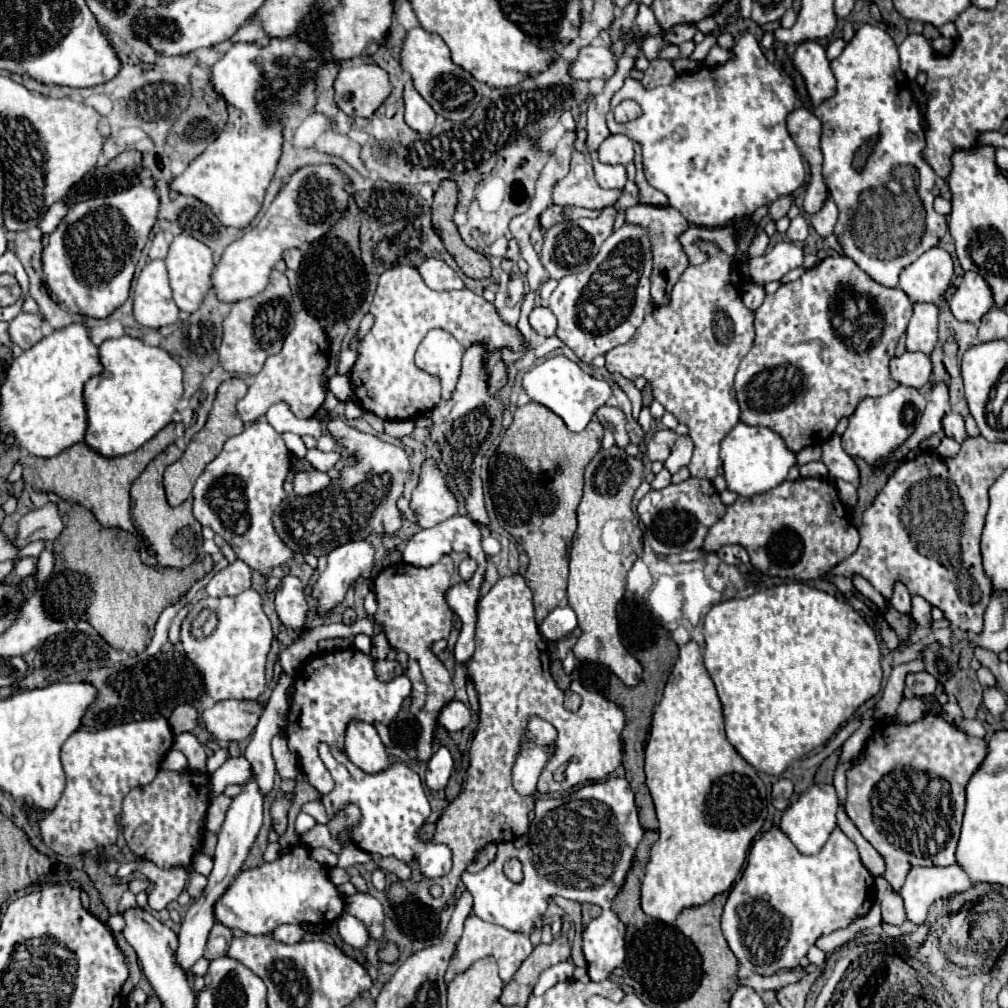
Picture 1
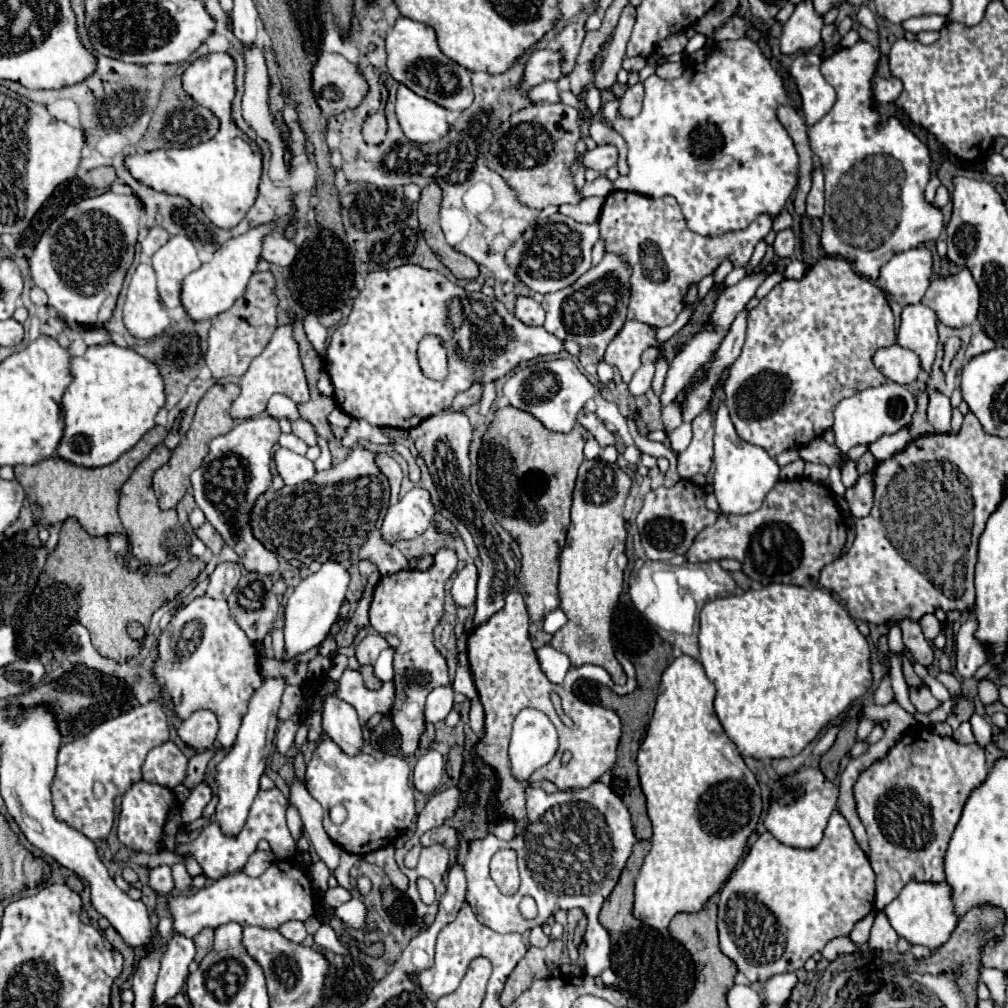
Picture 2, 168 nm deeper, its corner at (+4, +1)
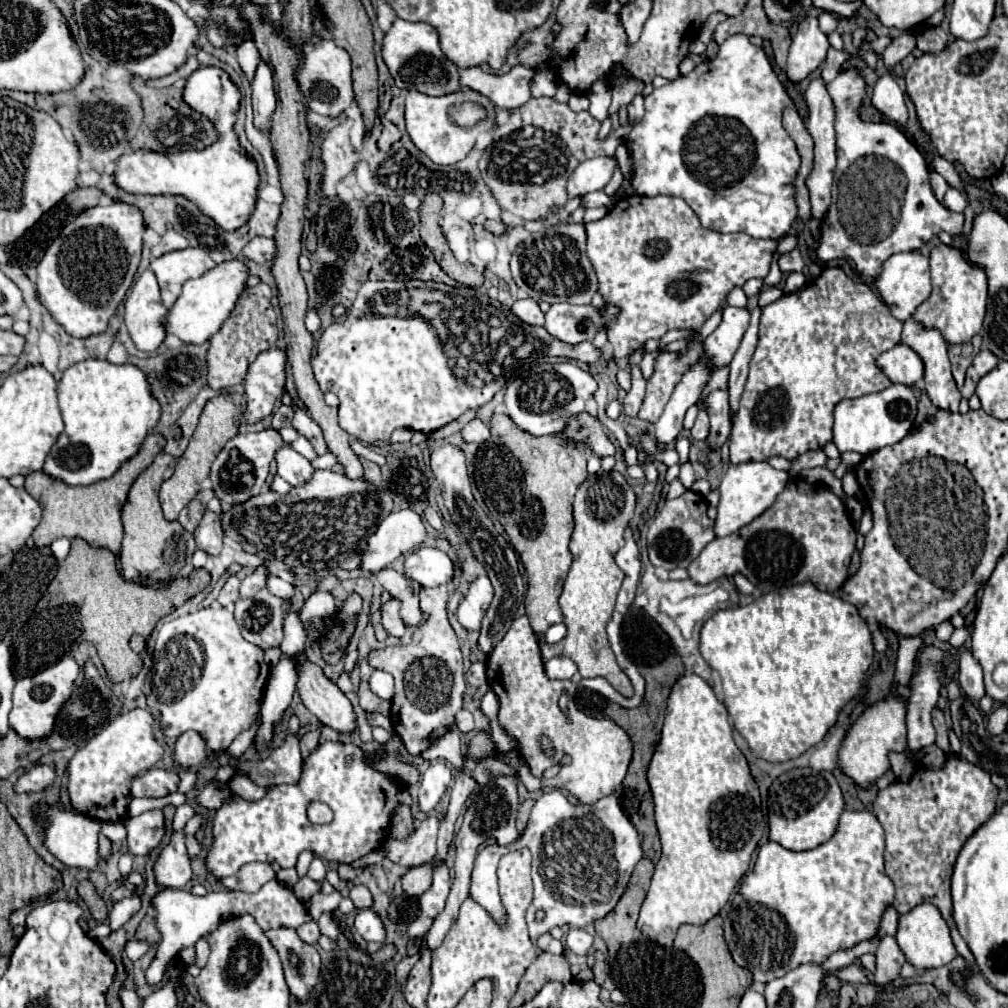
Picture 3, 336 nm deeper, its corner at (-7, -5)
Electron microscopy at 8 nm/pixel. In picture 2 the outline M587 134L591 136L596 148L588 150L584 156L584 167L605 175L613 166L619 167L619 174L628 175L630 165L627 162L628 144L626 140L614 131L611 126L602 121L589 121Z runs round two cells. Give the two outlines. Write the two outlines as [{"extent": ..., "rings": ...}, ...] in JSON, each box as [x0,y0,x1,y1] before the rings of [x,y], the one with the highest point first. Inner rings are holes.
[{"extent":[587,120,630,175],"rings":[[[591,120],[588,122],[587,129],[589,127],[590,130],[587,131],[587,134],[591,136],[596,144],[612,144],[616,146],[619,153],[619,174],[628,175],[630,165],[627,162],[628,144],[626,144],[626,140],[618,132],[614,131],[611,126],[604,124],[602,121]]]},{"extent":[584,144,619,175],"rings":[[[612,144],[597,145],[593,150],[588,150],[584,156],[584,167],[605,175],[613,166],[618,166],[619,153]]]}]

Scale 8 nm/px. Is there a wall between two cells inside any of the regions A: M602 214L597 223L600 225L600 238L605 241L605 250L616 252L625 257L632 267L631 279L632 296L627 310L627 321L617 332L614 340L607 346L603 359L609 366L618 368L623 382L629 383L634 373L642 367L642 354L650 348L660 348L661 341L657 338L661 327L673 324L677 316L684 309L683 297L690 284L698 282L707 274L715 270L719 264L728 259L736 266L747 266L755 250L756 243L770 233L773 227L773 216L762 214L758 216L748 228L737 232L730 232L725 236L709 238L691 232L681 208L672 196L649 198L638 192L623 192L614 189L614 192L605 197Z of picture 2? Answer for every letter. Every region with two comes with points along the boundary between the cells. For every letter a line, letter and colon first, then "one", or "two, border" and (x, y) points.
A: two, border (627, 320), (637, 319), (656, 325), (659, 328)

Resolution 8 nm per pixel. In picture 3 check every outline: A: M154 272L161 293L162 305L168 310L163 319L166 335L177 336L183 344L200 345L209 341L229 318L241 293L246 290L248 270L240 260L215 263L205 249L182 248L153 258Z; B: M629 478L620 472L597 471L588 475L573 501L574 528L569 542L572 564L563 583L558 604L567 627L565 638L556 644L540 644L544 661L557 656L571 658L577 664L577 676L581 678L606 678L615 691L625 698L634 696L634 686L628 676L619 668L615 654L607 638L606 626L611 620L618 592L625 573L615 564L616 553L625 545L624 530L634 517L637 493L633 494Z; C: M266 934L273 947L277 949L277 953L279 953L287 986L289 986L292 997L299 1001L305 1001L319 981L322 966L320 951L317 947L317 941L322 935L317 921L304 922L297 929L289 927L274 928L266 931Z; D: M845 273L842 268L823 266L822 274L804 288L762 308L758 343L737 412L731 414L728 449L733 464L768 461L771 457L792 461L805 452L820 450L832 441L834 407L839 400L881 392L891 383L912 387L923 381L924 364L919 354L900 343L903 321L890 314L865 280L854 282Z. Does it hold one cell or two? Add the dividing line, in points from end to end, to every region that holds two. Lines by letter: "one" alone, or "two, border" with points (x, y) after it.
A: two, border (218, 265), (215, 265), (198, 277), (189, 279), (181, 287), (172, 305), (167, 308)
B: one
C: two, border (296, 929), (296, 933), (305, 942), (316, 946)
D: two, border (899, 343), (895, 343), (875, 359), (875, 364), (891, 382)

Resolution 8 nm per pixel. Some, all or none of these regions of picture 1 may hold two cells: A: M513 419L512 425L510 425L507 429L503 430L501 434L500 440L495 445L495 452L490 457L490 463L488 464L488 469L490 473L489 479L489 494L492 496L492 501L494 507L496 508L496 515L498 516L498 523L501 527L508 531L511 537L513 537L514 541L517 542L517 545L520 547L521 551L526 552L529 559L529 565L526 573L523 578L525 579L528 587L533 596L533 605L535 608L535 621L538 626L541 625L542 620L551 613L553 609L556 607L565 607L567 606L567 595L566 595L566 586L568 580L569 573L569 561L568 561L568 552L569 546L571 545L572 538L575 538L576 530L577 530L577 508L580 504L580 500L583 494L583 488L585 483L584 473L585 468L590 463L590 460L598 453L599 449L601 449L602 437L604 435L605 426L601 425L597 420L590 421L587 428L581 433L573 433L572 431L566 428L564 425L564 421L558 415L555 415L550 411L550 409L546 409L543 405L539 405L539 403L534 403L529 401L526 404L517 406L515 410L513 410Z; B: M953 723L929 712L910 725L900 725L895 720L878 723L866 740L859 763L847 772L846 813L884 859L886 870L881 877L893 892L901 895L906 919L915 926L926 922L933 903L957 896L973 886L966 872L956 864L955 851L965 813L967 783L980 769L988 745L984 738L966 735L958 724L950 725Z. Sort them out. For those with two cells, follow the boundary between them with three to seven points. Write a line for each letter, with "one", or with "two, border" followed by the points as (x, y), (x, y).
A: one
B: two, border (955, 864), (946, 866), (915, 865), (906, 873), (899, 892)

